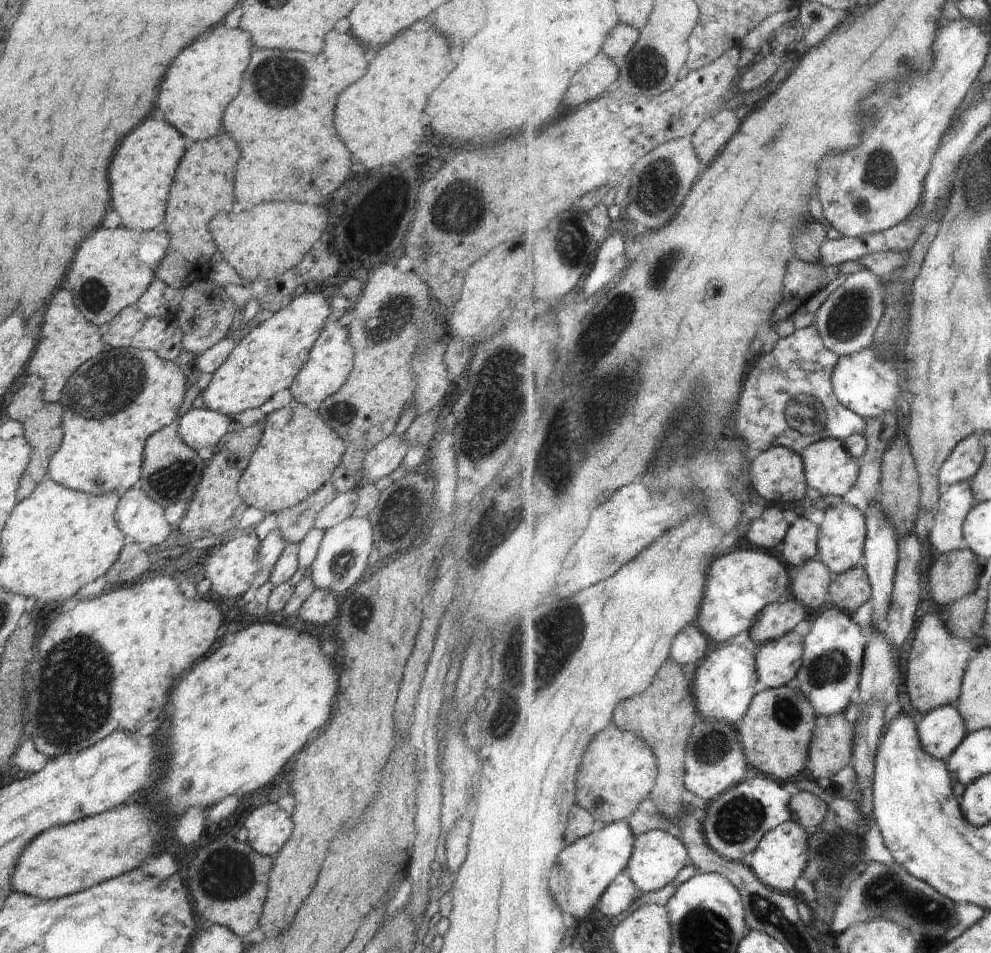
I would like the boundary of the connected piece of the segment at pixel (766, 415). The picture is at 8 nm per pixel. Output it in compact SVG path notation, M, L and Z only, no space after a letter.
M816 324L804 329L798 328L790 337L781 337L771 353L761 356L756 368L749 374L746 389L738 403L736 418L738 432L745 438L754 454L768 451L774 446L784 446L803 456L810 446L828 438L846 442L853 435L867 435L867 419L847 408L835 394L833 375L841 358L826 346L822 332Z

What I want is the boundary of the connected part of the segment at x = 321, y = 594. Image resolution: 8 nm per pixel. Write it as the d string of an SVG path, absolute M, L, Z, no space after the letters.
M315 589L301 605L297 616L306 624L324 626L336 620L339 602L331 590L326 593L324 590Z

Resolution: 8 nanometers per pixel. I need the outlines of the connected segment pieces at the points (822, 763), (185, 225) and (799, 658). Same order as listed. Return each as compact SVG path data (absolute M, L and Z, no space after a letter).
M844 713L818 716L817 724L808 769L819 781L842 773L854 762L858 726Z
M224 130L219 136L197 141L185 150L170 186L162 225L168 234L169 246L164 259L154 270L154 279L169 288L184 291L192 282L207 278L212 256L217 252L209 223L218 214L232 210L232 184L238 158L240 148Z
M798 632L759 646L758 673L762 687L780 688L795 684L805 660L805 638Z

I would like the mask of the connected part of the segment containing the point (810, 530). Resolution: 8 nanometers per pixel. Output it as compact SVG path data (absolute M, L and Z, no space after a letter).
M800 518L793 524L786 538L784 560L794 567L804 567L808 562L819 557L820 540L820 526L808 518Z

